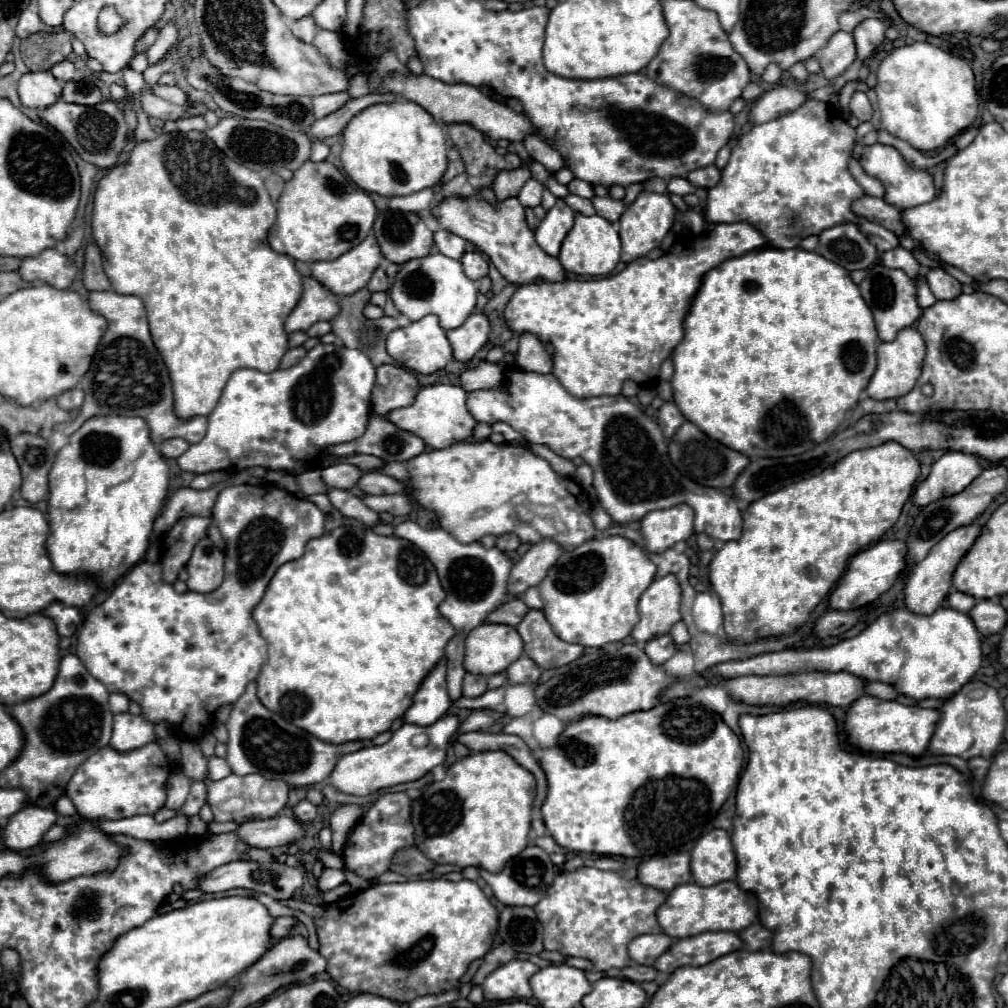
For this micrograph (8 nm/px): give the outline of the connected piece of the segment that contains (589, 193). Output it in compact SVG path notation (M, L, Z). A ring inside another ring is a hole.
M573 179L567 189L573 193L573 195L579 195L579 197L587 197L587 199L593 199L595 197L595 191L593 187L587 183L587 181L581 181L581 179Z

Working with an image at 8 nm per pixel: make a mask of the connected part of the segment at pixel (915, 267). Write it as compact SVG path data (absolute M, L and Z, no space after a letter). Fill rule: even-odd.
M897 247L897 249L893 249L893 251L887 251L887 253L881 255L881 261L883 261L883 265L889 267L889 269L901 269L901 271L905 271L905 273L917 283L921 265L915 261L915 257L913 257L907 249Z

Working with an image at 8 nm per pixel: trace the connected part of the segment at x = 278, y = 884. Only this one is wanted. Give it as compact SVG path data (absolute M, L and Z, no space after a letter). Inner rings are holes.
M231 861L225 865L219 865L211 873L199 879L197 889L203 893L221 893L233 887L243 887L243 889L253 889L265 895L271 895L273 899L287 901L293 897L293 891L303 885L303 877L299 869L287 867L285 863L251 863L251 861Z

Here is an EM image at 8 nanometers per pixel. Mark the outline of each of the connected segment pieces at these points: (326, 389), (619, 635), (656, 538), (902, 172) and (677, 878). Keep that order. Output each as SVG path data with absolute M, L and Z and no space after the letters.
M315 345L297 365L289 369L277 369L273 373L261 373L255 369L239 369L227 381L217 407L207 417L205 437L191 445L179 459L179 467L191 473L209 471L241 471L247 467L267 467L267 469L287 469L293 475L301 473L311 457L315 457L321 447L347 443L361 433L369 423L369 397L375 383L375 367L371 359L359 349L347 349L341 345Z
M619 535L585 541L575 551L565 551L555 563L555 567L547 573L547 577L539 583L543 613L547 621L553 625L557 637L561 637L563 641L579 643L583 647L603 647L605 643L623 641L639 621L637 601L643 595L643 591L653 583L653 579L655 565L633 541Z
M675 505L669 509L649 511L641 519L641 533L647 551L663 553L693 535L693 509L689 505Z
M869 145L863 149L859 163L863 167L863 171L875 179L879 179L885 185L885 201L899 207L899 209L909 209L909 207L917 207L923 205L927 201L931 201L935 197L935 185L933 185L933 177L929 171L915 171L913 167L909 167L905 163L905 159L899 155L897 149L889 147L889 145Z
M673 853L641 861L637 865L637 881L653 889L671 891L673 887L691 881L689 859L689 853Z

